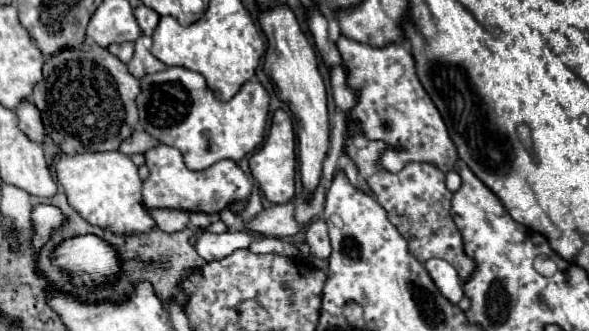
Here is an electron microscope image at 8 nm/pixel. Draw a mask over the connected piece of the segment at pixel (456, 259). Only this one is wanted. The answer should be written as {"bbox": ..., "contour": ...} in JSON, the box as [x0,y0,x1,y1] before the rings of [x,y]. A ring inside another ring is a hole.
{"bbox":[345,135,473,281],"contour":[[[353,135],[345,139],[349,157],[357,163],[361,177],[373,189],[375,199],[387,211],[389,221],[399,229],[399,233],[407,239],[409,251],[425,263],[431,257],[439,257],[449,261],[459,277],[465,281],[473,273],[473,261],[463,253],[463,241],[457,225],[451,219],[451,191],[445,187],[445,173],[429,163],[409,163],[401,173],[393,175],[383,171],[377,161],[379,153],[385,149],[383,143],[367,141],[361,135]]]}

